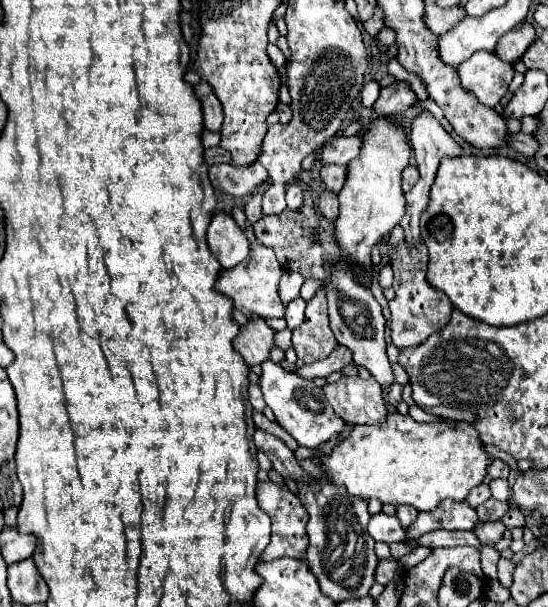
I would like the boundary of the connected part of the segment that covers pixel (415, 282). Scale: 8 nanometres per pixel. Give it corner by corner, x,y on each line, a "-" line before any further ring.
400,241
398,247
392,247
386,243
388,249
388,263
394,271
394,291
396,297
388,303
390,307
390,329
392,329
392,345
396,349
416,347
424,343
432,333
440,331
444,325
448,325
452,315
452,303
450,299
428,285
426,281
426,265
428,265
428,251
424,245
408,247
406,241

